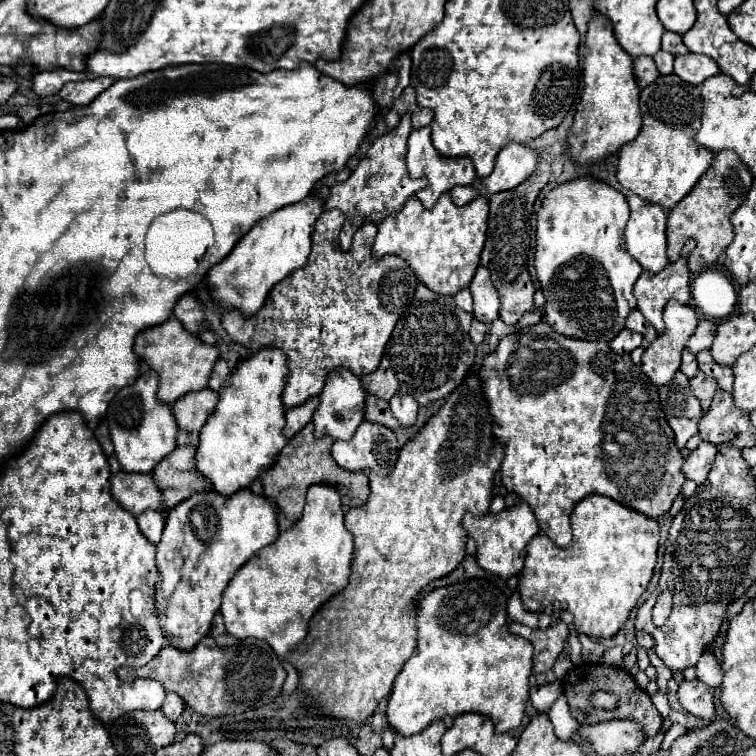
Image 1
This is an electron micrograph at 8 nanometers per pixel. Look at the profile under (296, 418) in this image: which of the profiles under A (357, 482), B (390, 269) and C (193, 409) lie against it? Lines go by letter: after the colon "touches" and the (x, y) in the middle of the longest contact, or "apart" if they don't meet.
A: touches (299, 431)
B: touches (303, 403)
C: apart

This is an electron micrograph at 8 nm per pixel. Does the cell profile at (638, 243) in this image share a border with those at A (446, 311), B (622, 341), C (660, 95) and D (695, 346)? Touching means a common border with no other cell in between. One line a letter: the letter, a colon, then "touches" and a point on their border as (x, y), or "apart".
A: apart
B: apart
C: touches (657, 204)
D: apart

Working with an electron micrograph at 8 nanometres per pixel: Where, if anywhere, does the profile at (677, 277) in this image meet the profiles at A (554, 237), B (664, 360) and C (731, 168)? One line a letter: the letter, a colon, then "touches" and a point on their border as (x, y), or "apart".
A: touches (633, 289)
B: touches (664, 308)
C: touches (688, 268)

